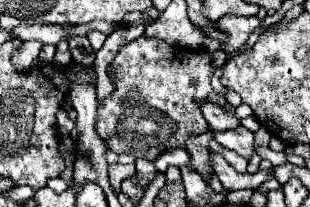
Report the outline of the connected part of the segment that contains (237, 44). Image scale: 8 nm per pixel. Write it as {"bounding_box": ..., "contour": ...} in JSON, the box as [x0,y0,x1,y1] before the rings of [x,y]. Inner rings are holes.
{"bounding_box":[218,16,262,56],"contour":[[[222,16],[218,20],[218,28],[222,32],[228,32],[232,38],[228,42],[222,44],[222,50],[230,56],[238,50],[242,50],[242,46],[246,44],[248,36],[258,30],[262,26],[262,20],[258,16],[250,16],[250,18],[240,18],[240,16]]]}

